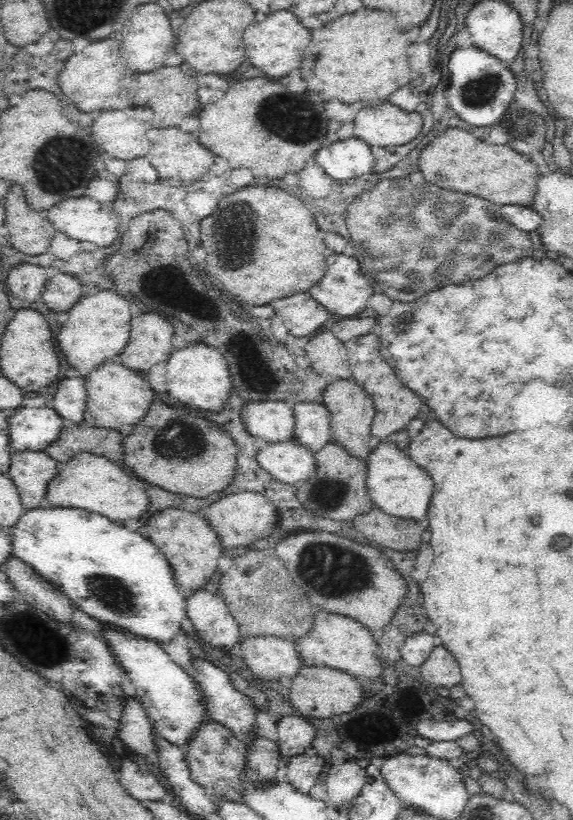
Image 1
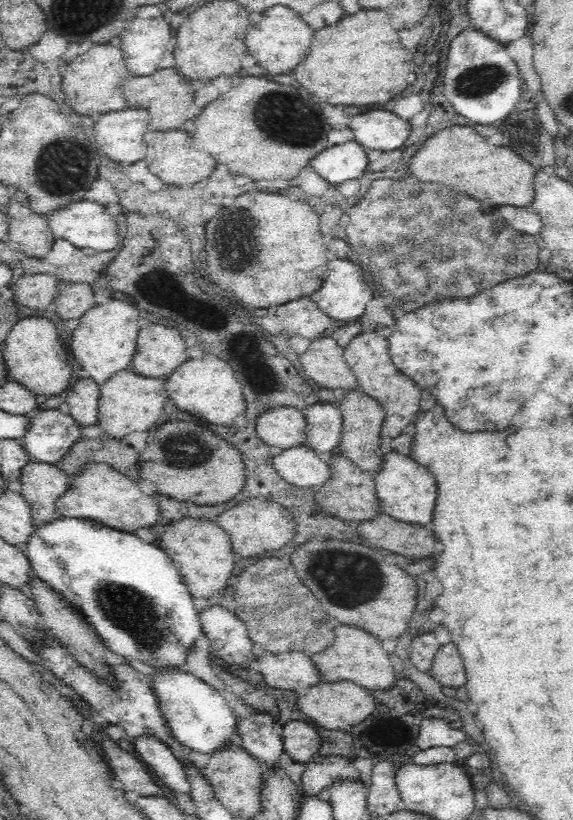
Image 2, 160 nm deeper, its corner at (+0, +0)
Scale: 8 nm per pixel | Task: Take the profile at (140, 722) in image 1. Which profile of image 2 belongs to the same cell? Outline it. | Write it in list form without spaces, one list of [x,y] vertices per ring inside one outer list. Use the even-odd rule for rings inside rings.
[[[154,735],[151,737],[138,737],[132,741],[136,752],[140,754],[142,762],[152,768],[156,778],[163,786],[168,786],[176,795],[186,795],[191,800],[191,786],[182,763],[174,757],[172,751],[158,741]]]

